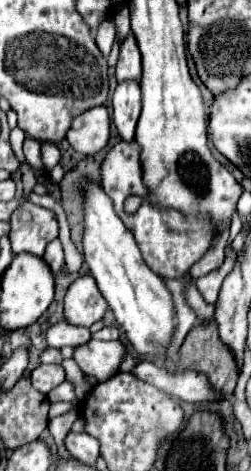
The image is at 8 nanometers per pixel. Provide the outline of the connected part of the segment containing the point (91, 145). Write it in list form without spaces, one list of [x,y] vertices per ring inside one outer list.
[[[95,106],[79,114],[67,132],[69,144],[81,154],[95,154],[109,142],[109,114],[105,106]]]

